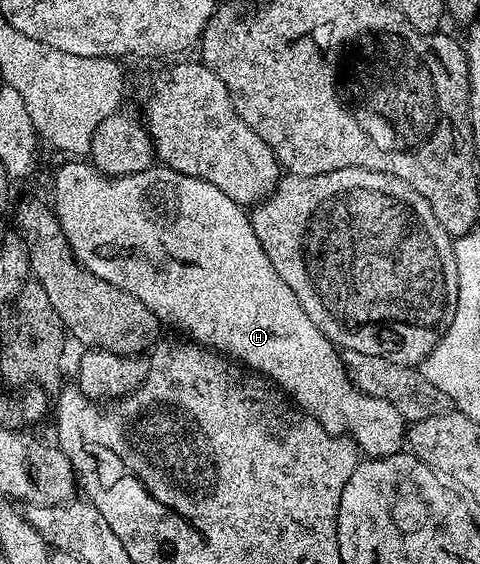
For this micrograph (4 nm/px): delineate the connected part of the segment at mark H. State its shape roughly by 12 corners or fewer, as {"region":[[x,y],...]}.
{"region":[[56,171],[72,255],[365,456],[406,422],[218,185]]}

